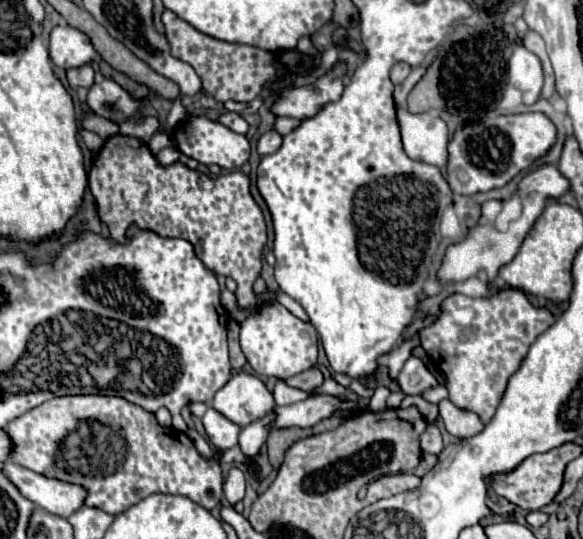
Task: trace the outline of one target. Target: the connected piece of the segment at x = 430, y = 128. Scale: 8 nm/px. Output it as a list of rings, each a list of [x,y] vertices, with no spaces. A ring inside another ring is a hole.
[[[398,107],[398,123],[402,131],[404,151],[410,159],[436,167],[446,167],[448,159],[448,129],[446,123],[430,113],[412,115]]]

